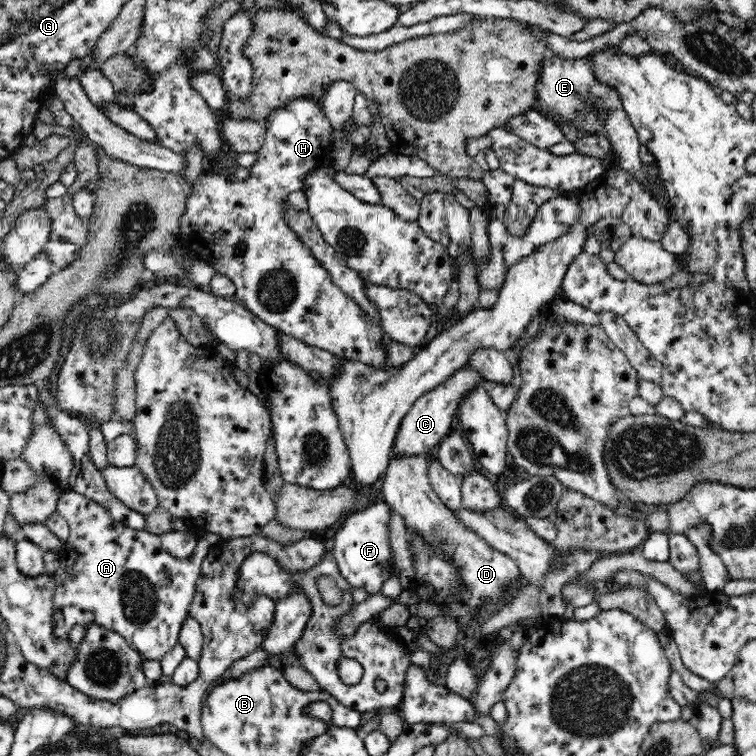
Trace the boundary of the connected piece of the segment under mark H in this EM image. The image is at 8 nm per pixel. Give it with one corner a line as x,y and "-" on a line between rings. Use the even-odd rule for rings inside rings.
312,97
297,98
287,105
272,109
266,119
266,134
262,148
256,153
256,162
245,181
230,181
224,170
214,172
205,166
186,200
186,212
180,218
178,246
193,257
206,260
215,273
226,275
234,283
238,302
258,319
279,332
298,338
301,342
326,350
339,359
362,362
374,369
385,369
387,350
383,346
383,330
360,308
353,298
340,289
322,263
286,224
284,210
290,193
302,191
306,175
329,165
333,128
322,105

